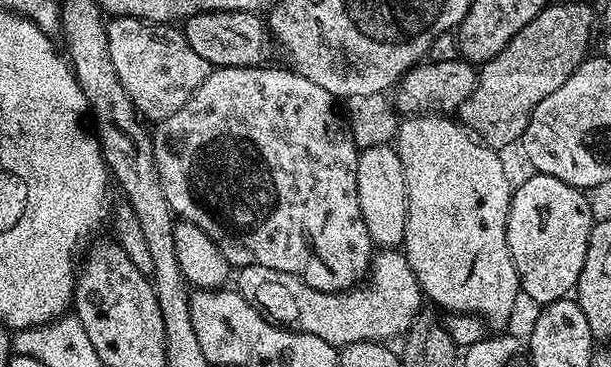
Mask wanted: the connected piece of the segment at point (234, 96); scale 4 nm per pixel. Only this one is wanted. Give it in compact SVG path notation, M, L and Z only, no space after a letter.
M254 65L253 67L229 67L228 69L212 68L210 75L205 79L205 83L201 83L201 87L197 87L197 91L193 91L193 95L186 103L177 111L173 111L173 115L169 115L164 121L160 121L154 126L153 132L151 133L151 142L153 143L155 162L157 163L157 175L161 179L161 187L165 191L165 199L169 203L172 214L174 214L176 218L201 227L201 231L205 231L205 235L209 235L209 239L213 239L213 243L217 243L217 247L222 251L225 255L225 259L232 267L242 267L245 265L269 267L273 271L285 271L289 275L293 275L297 279L309 283L309 287L317 287L317 291L344 293L347 289L354 289L356 285L360 284L360 282L368 276L371 267L371 258L373 256L371 237L367 233L365 219L361 219L361 202L357 200L357 175L355 174L355 168L359 162L361 150L351 137L351 130L348 122L345 120L344 114L342 117L342 115L335 110L335 105L337 105L336 98L332 97L329 91L325 91L325 87L317 87L317 83L305 79L305 75L301 75L289 67L282 67L283 69L271 68L272 67L264 67L262 65Z

